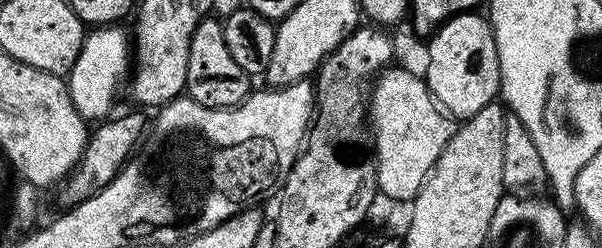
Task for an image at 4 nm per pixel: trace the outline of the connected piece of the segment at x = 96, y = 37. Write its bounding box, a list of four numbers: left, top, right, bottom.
[66,27,130,123]

